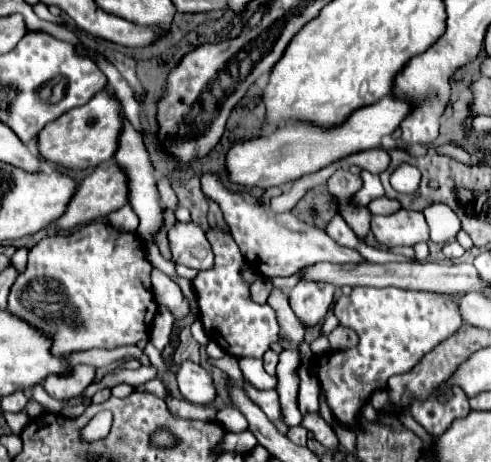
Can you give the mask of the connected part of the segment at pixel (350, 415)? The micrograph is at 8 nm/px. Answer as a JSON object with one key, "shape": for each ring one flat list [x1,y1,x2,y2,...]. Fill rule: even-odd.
{"shape":[[355,287,351,295,335,301,335,313,341,317,341,325,355,329,359,343,353,349,333,351,313,359,311,369,323,389,325,403,341,425,353,429,373,391,387,389,391,375,407,373,427,351,435,349,461,327,461,315,457,315,453,299,457,295,417,293,397,287]]}

